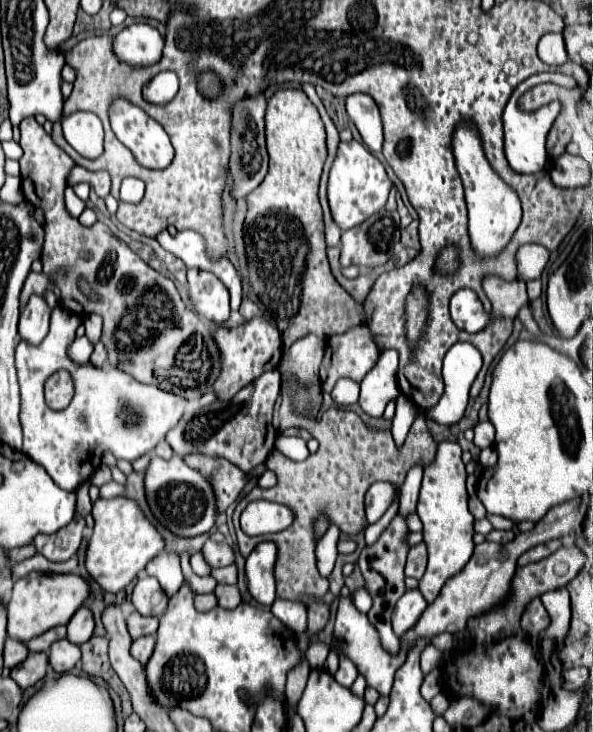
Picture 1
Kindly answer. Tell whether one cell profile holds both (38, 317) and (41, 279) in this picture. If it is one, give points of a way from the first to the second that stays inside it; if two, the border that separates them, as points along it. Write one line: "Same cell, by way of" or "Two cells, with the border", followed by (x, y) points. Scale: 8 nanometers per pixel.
Two cells, with the border (21, 308), (25, 307), (25, 304), (29, 301), (29, 298), (32, 297), (33, 294), (38, 294), (38, 297), (43, 297)

